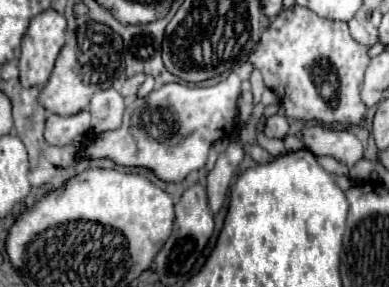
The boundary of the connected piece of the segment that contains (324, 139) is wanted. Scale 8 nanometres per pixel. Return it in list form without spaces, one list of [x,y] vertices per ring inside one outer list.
[[[311,125],[301,131],[301,141],[309,147],[317,157],[331,155],[337,161],[353,167],[363,157],[361,141],[349,131],[337,131],[325,125]]]

